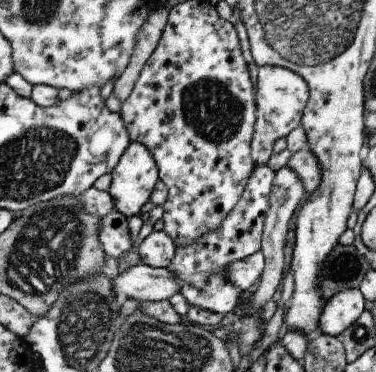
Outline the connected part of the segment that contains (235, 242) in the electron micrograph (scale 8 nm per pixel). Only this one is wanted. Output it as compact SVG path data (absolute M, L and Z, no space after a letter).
M256 165L250 179L246 181L247 186L240 201L224 218L220 227L204 234L189 246L175 246L175 256L168 268L183 279L179 292L190 306L224 315L240 305L248 296L225 278L223 269L226 264L244 259L261 249L260 238L269 208L269 193L273 188L275 173L267 165Z

